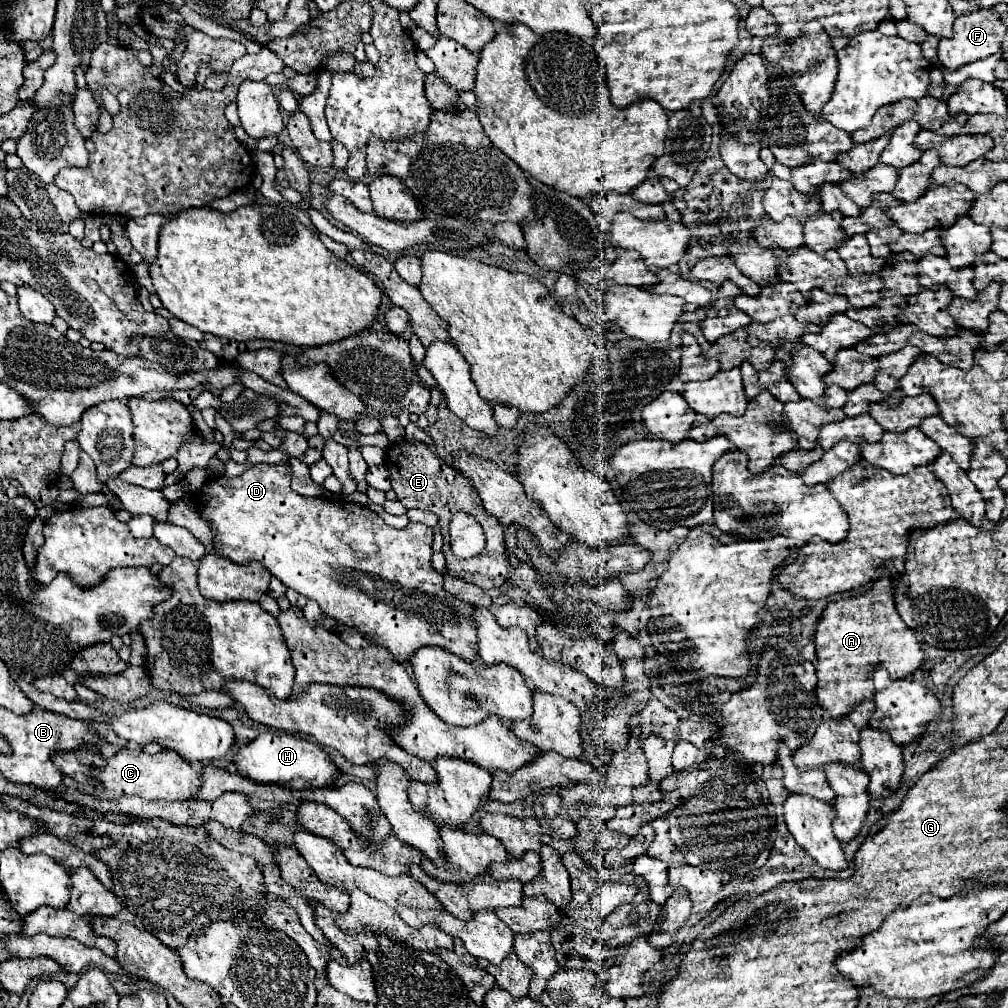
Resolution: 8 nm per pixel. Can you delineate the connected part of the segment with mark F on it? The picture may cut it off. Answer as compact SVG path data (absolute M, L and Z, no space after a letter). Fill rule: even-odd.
M982 8L978 12L960 16L954 22L954 36L952 38L940 38L938 60L948 70L956 70L956 68L960 68L964 64L984 60L984 58L988 58L988 56L992 56L994 52L1000 50L1004 34L1006 34L1006 28L1004 28L998 12L994 8L990 8L990 10Z

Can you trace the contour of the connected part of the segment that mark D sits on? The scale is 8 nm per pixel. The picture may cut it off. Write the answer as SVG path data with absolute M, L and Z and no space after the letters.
M282 462L282 464L254 464L252 468L248 468L246 472L242 472L240 476L236 478L226 478L226 476L220 476L220 478L214 478L214 482L208 482L202 486L202 492L204 492L204 498L200 498L200 514L210 522L210 528L216 536L216 548L220 554L224 554L226 558L230 558L232 562L236 564L248 564L248 562L258 562L262 568L266 568L272 576L276 576L284 586L296 590L298 594L318 602L318 606L324 610L324 614L328 614L330 618L342 622L346 628L354 628L356 632L360 632L364 638L372 640L376 646L382 646L386 648L394 660L398 660L400 664L404 662L410 662L412 658L412 652L418 652L420 648L424 646L438 646L438 648L444 648L452 654L456 654L458 658L470 662L470 664L478 664L478 636L476 636L476 620L474 620L474 604L470 602L464 602L464 600L458 600L456 596L448 594L444 590L444 578L440 572L436 572L430 564L430 556L432 556L432 536L434 536L434 530L426 524L414 524L410 522L406 528L392 528L388 526L376 512L372 512L370 508L366 506L358 506L354 502L330 502L330 500L322 500L322 498L306 498L306 496L300 496L296 494L292 488L290 488L290 480L292 480L292 468L288 462Z

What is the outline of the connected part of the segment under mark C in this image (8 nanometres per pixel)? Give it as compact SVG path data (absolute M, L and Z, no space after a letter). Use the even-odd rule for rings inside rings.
M122 748L108 760L108 766L92 772L92 776L104 784L106 790L112 790L116 796L142 796L146 800L192 800L196 798L198 788L202 786L202 776L196 774L186 760L176 756L176 752L162 750L154 756L138 750Z

